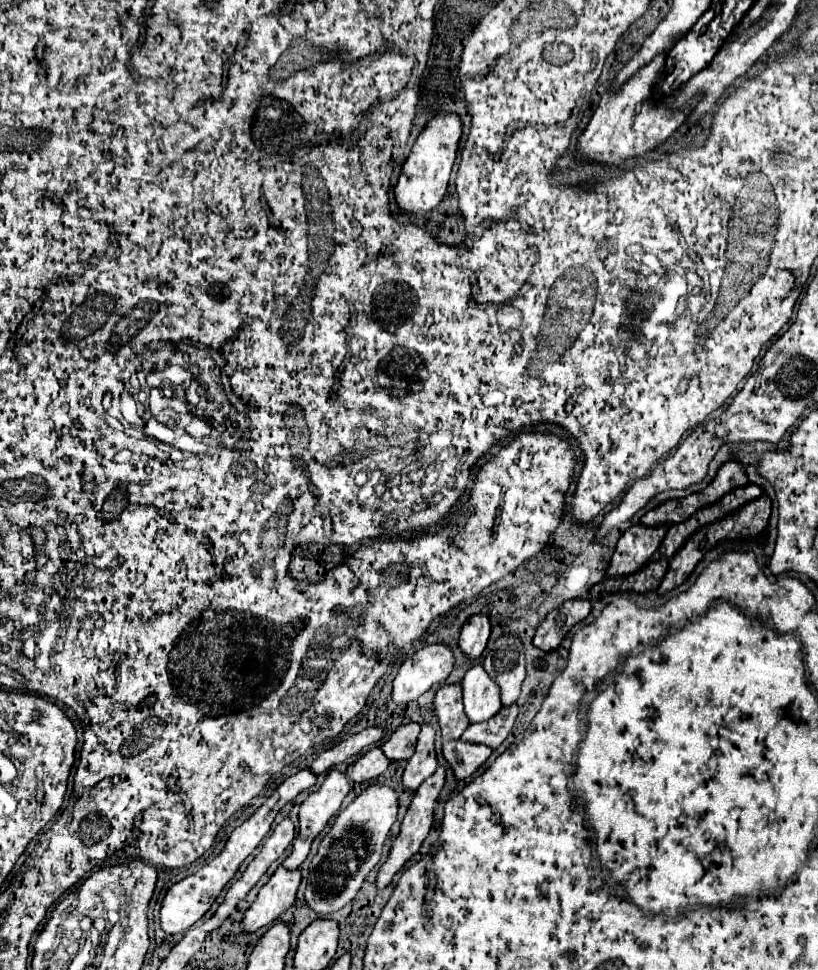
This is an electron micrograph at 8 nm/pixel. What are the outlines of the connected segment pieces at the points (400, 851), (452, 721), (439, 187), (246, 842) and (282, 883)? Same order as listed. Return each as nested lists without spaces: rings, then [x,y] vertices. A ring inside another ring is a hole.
[[[438,766],[438,770],[436,770],[430,778],[426,778],[426,782],[420,784],[420,788],[416,790],[416,794],[414,794],[414,798],[412,798],[412,804],[410,804],[410,808],[408,808],[408,812],[406,812],[406,816],[404,816],[404,820],[402,820],[400,834],[398,834],[398,838],[394,840],[394,846],[392,846],[392,850],[390,850],[390,856],[388,856],[388,860],[382,864],[382,868],[380,868],[380,872],[378,872],[378,880],[376,880],[378,890],[384,890],[384,888],[392,882],[394,874],[420,850],[424,838],[428,836],[428,832],[430,832],[430,828],[432,828],[432,822],[434,822],[434,804],[436,804],[436,798],[438,798],[438,794],[440,794],[442,786],[444,786],[444,778],[446,778],[446,770],[444,770],[442,766]]]
[[[458,682],[442,686],[436,692],[434,710],[438,716],[438,724],[440,724],[444,742],[458,740],[464,734],[464,730],[470,726],[470,720],[462,704],[462,686]]]
[[[438,114],[424,126],[424,130],[416,138],[406,162],[402,164],[402,172],[400,172],[398,184],[394,188],[396,202],[402,210],[430,212],[432,208],[436,208],[440,204],[440,200],[448,188],[448,178],[450,178],[452,164],[456,160],[460,136],[462,136],[462,120],[458,114]]]
[[[300,770],[298,774],[286,778],[286,780],[274,790],[274,794],[272,794],[246,822],[242,822],[238,828],[234,828],[234,832],[230,834],[230,838],[228,838],[224,850],[222,850],[210,864],[206,864],[204,868],[200,868],[196,874],[186,876],[184,880],[180,880],[180,882],[176,882],[174,886],[170,886],[170,890],[168,890],[168,894],[166,894],[166,898],[164,898],[160,910],[162,930],[164,930],[166,934],[180,934],[180,932],[186,932],[194,922],[198,922],[198,920],[208,912],[208,908],[212,906],[212,902],[216,900],[216,896],[222,892],[222,888],[234,878],[234,874],[236,874],[236,870],[240,868],[240,864],[244,862],[244,858],[250,856],[250,854],[256,850],[256,846],[262,842],[262,838],[264,838],[266,832],[270,830],[270,826],[272,826],[272,822],[274,822],[278,810],[280,810],[284,804],[288,804],[288,802],[294,800],[302,790],[308,790],[308,788],[314,786],[314,784],[316,784],[316,774],[314,774],[312,770]]]
[[[278,866],[272,878],[262,886],[256,902],[246,910],[242,922],[244,932],[254,932],[286,912],[296,900],[298,886],[300,870],[286,870],[284,866]]]

